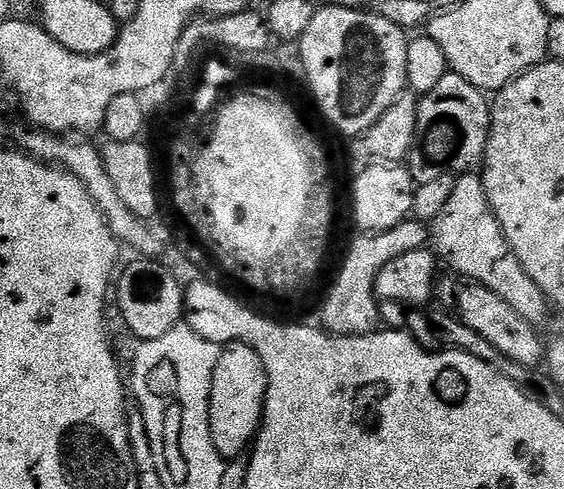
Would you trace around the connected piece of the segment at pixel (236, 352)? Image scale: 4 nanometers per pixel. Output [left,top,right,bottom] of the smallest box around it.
[210,343,268,460]

